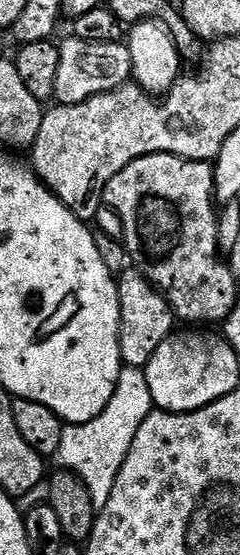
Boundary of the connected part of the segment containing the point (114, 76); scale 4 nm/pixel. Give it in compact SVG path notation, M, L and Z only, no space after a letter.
M76 37L60 40L59 74L55 76L55 99L62 107L87 101L96 95L114 91L130 82L131 53L124 42L92 43Z

